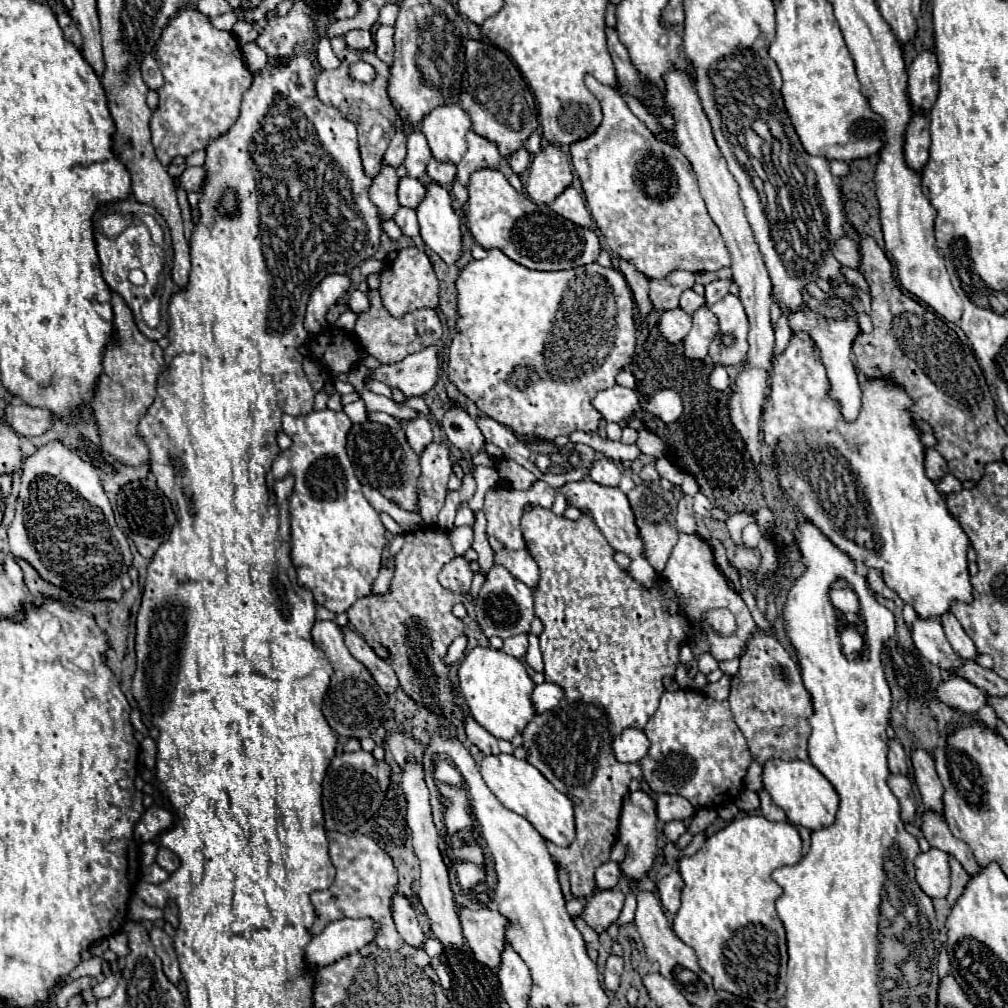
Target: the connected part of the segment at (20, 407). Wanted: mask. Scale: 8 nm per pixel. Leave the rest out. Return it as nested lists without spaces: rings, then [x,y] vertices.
[[[9,404],[3,412],[3,420],[17,432],[19,436],[41,436],[53,426],[51,412],[41,408],[31,408],[25,404]]]

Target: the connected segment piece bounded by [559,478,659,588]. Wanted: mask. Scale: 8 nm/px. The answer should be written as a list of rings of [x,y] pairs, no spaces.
[[[587,478],[587,480],[579,480],[579,482],[567,482],[565,486],[559,488],[559,492],[565,496],[569,506],[579,508],[583,514],[589,514],[593,518],[593,522],[597,522],[597,528],[603,532],[605,540],[613,546],[613,550],[625,552],[631,558],[631,566],[627,568],[627,574],[635,582],[641,582],[641,586],[645,586],[645,588],[659,586],[659,574],[653,572],[651,564],[643,556],[643,542],[637,536],[637,526],[635,526],[635,518],[633,518],[633,510],[629,506],[629,500],[619,488],[601,486],[601,484]]]

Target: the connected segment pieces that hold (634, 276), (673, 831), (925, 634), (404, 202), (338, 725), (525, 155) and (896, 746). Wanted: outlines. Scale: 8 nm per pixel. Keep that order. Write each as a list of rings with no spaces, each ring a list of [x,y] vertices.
[[[619,260],[617,264],[619,264],[619,270],[625,274],[629,288],[633,290],[633,296],[635,296],[635,302],[637,302],[637,308],[639,308],[641,318],[647,322],[647,314],[651,310],[651,302],[649,302],[649,296],[647,296],[649,294],[649,278],[645,274],[641,274],[627,260]]]
[[[667,822],[667,824],[663,826],[663,834],[665,834],[671,842],[677,842],[679,836],[681,836],[685,830],[687,830],[687,828],[685,828],[683,822]]]
[[[917,618],[913,624],[913,642],[925,660],[933,662],[949,674],[955,674],[963,666],[963,660],[947,642],[941,622],[937,618]]]
[[[409,176],[399,180],[399,204],[407,208],[417,208],[421,198],[425,198],[425,186],[419,180],[413,180]]]
[[[317,620],[311,636],[315,640],[315,644],[325,652],[325,656],[329,658],[331,666],[333,666],[333,676],[331,676],[331,686],[325,694],[325,702],[323,702],[323,714],[331,726],[331,730],[339,736],[345,738],[365,738],[371,736],[375,732],[375,728],[383,722],[387,722],[391,718],[391,710],[387,708],[387,694],[377,686],[377,682],[373,680],[373,676],[369,674],[369,670],[351,656],[351,652],[347,650],[345,642],[343,642],[343,632],[339,630],[339,626],[331,620]]]
[[[519,148],[515,154],[509,156],[509,164],[511,164],[511,168],[513,168],[515,174],[521,174],[521,172],[525,172],[529,168],[531,154],[525,148]]]
[[[889,740],[889,770],[893,774],[907,774],[907,754],[897,740]]]

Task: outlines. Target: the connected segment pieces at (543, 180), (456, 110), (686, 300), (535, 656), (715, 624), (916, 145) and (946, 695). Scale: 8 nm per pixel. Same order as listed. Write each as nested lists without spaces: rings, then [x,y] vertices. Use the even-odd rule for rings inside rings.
[[[547,146],[535,154],[527,178],[527,194],[535,204],[551,204],[573,180],[571,158],[559,146]]]
[[[439,106],[421,124],[421,132],[427,138],[433,158],[439,162],[459,164],[467,150],[467,132],[471,130],[471,120],[467,112],[457,106]]]
[[[685,290],[683,294],[681,294],[681,304],[679,304],[679,308],[681,310],[685,310],[687,314],[693,314],[697,308],[701,308],[705,304],[705,298],[703,296],[699,296],[699,294],[695,294],[693,290]]]
[[[529,634],[529,650],[527,650],[525,660],[535,672],[543,672],[543,658],[541,658],[541,650],[539,650],[539,638],[533,636],[533,634]]]
[[[719,608],[719,610],[709,610],[705,614],[705,620],[709,622],[711,628],[715,628],[719,634],[733,634],[735,632],[735,616],[727,610],[727,608]]]
[[[915,114],[907,126],[905,132],[905,164],[913,172],[921,172],[925,168],[925,162],[929,160],[929,118],[927,114]]]
[[[949,676],[937,688],[937,698],[957,710],[977,712],[987,706],[987,694],[961,676]]]

